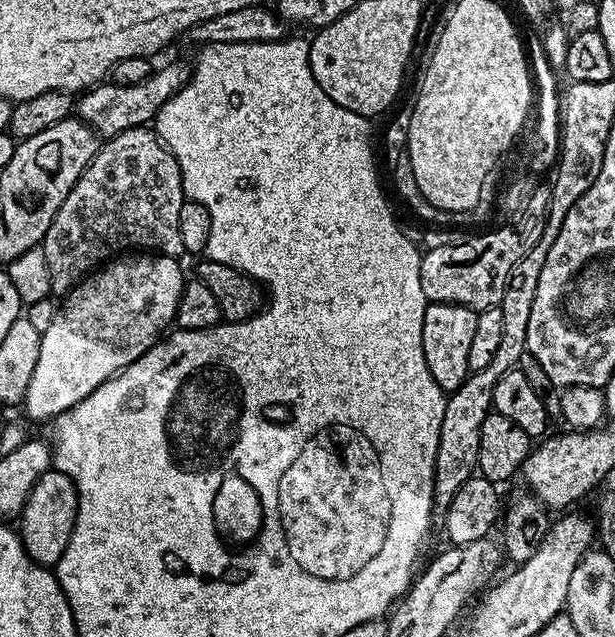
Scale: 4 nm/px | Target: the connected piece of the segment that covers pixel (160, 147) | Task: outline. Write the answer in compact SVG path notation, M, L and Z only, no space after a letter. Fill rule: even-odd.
M148 126L136 127L106 138L98 146L91 165L83 169L71 193L67 193L67 201L59 205L59 213L55 213L55 221L51 221L51 229L47 229L41 242L41 252L47 261L50 292L57 297L68 295L86 275L110 257L120 256L124 247L159 255L184 256L183 237L179 237L179 209L183 209L186 201L179 165L156 130Z

